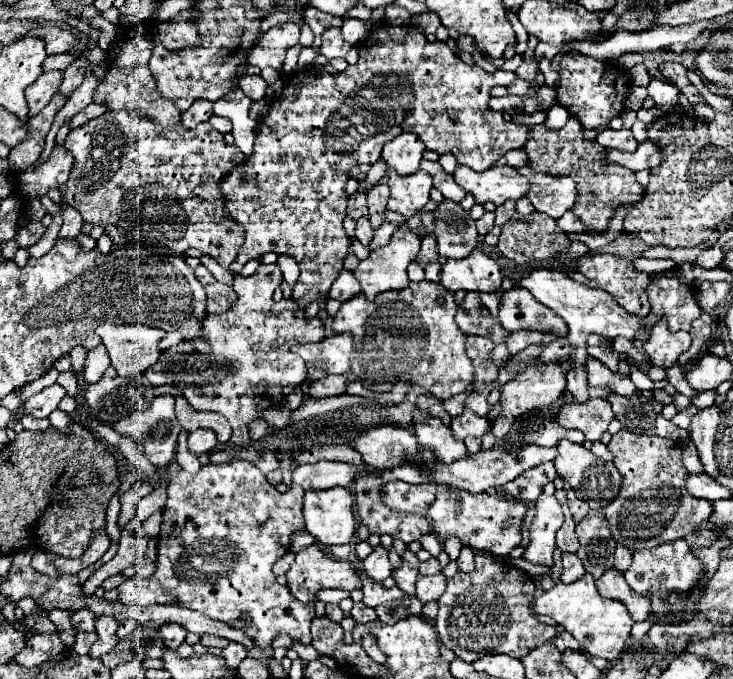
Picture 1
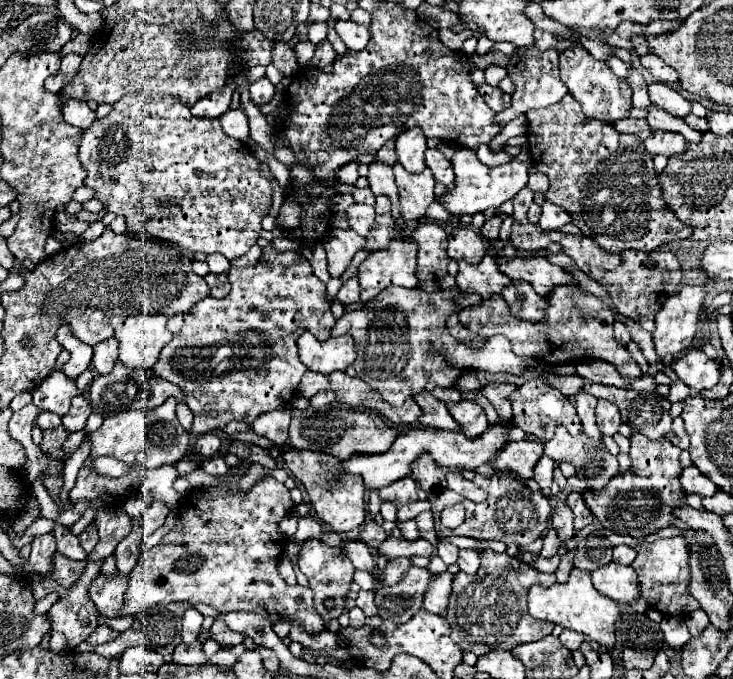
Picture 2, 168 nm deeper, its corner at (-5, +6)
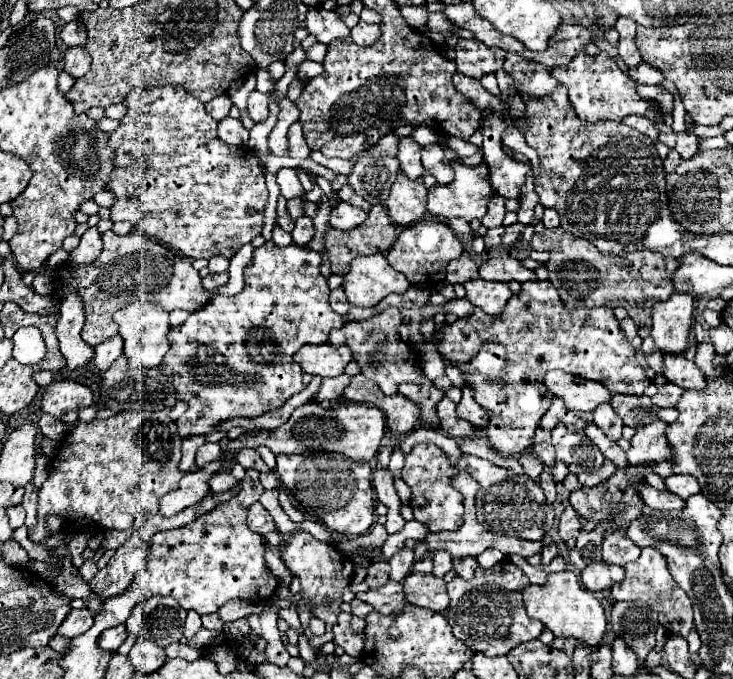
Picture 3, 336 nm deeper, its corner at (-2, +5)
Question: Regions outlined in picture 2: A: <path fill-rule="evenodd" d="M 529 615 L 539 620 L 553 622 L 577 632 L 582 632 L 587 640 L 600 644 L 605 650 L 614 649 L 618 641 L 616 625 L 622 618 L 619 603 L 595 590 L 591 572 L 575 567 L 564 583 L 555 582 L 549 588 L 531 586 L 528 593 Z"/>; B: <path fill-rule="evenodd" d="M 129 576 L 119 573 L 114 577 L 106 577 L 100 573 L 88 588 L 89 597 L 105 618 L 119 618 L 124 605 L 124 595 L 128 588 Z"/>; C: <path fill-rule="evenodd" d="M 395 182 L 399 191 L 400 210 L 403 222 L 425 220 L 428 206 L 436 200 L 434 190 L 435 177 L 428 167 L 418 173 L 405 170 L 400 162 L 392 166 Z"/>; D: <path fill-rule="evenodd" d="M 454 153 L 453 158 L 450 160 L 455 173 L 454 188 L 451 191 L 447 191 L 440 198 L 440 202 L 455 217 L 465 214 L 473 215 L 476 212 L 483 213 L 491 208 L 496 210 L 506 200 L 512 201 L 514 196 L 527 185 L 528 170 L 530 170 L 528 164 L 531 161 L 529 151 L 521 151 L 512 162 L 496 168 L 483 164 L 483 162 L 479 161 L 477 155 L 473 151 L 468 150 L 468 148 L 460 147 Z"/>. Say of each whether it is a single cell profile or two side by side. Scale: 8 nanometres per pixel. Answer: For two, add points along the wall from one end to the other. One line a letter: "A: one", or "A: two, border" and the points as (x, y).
A: one
B: one
C: one
D: one

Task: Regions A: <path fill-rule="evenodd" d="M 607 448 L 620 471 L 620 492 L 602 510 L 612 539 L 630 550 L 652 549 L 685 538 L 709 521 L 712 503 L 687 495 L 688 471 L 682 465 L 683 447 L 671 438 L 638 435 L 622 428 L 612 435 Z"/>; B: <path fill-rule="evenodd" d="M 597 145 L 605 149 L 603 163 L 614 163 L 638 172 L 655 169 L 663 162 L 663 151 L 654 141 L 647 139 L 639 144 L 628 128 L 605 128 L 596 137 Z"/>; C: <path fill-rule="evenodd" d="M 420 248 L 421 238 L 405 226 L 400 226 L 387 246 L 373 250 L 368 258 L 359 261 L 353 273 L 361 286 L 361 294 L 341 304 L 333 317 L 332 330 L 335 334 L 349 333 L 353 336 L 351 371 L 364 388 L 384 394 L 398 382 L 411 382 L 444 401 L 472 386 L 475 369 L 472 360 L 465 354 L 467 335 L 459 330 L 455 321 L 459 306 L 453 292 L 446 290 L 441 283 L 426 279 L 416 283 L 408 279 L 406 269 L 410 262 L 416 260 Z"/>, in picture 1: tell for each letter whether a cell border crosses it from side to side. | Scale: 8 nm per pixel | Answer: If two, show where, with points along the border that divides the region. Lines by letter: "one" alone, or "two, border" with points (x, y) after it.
A: one
B: two, border (639, 144), (632, 151), (615, 148), (605, 151)
C: two, border (411, 281), (402, 289), (382, 291), (373, 300), (367, 299), (361, 294)

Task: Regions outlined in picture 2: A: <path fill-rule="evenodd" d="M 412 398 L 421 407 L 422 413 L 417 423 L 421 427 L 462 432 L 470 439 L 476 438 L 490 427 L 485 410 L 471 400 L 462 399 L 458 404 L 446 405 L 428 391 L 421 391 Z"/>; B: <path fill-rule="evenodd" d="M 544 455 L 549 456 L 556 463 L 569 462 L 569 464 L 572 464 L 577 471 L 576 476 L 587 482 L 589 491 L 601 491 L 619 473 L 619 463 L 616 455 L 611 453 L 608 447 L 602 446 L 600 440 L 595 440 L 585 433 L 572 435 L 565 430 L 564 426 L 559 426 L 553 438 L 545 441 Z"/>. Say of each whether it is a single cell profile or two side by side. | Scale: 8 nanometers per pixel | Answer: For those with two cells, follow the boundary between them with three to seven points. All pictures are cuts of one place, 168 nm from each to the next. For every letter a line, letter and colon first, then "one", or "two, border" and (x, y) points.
A: two, border (448, 405), (447, 408), (450, 415), (461, 426), (462, 431)
B: one

